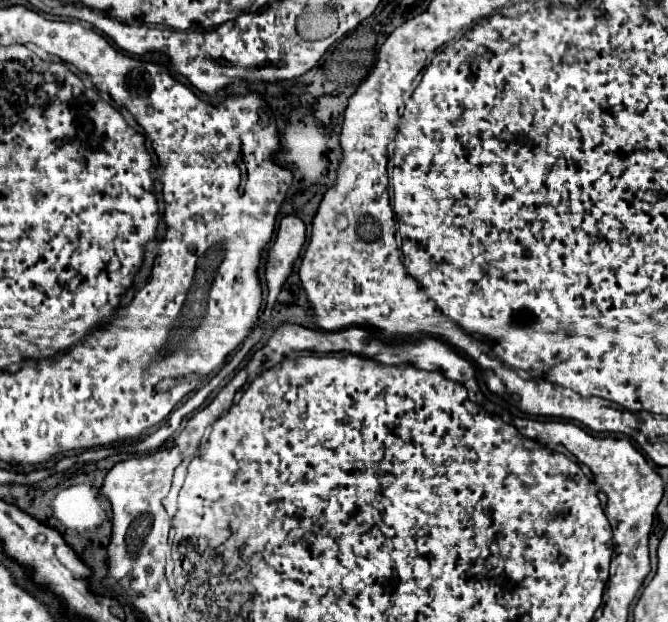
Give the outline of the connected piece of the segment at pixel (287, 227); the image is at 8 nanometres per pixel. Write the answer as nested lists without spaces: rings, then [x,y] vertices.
[[[285,216],[277,230],[277,240],[273,242],[273,248],[267,258],[267,308],[273,308],[283,284],[291,276],[293,262],[297,260],[301,248],[305,244],[305,224],[297,216]]]

